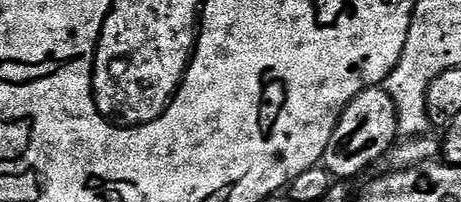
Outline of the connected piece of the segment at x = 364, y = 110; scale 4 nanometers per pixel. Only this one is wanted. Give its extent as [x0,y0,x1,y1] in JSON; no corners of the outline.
[322,87,399,182]

